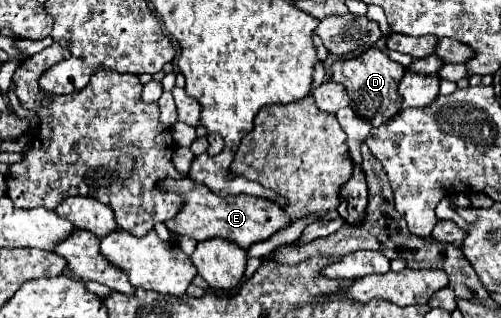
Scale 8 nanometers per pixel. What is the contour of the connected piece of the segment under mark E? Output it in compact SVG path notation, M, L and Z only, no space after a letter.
M189 177L179 179L179 181L165 179L163 183L159 183L159 187L165 191L177 191L185 199L183 209L169 221L167 229L177 233L177 235L187 235L195 241L223 237L223 239L237 243L243 249L249 249L253 243L265 241L273 233L277 233L279 229L291 225L291 219L287 219L287 213L275 201L269 201L269 199L251 197L251 195L219 197L209 187L203 187Z

